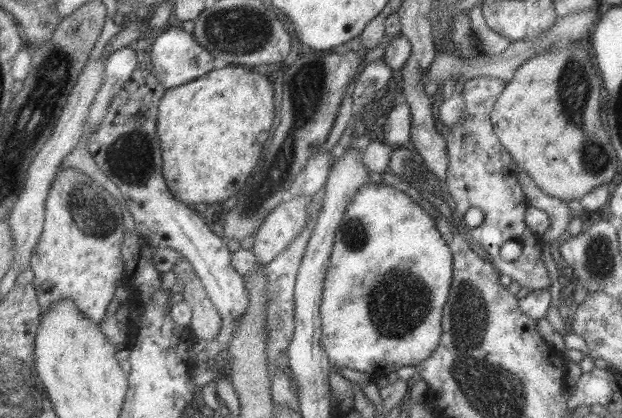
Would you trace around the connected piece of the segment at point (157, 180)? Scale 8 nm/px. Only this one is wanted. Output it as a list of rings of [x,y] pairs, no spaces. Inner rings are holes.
[[[139,64],[120,89],[111,96],[107,113],[88,135],[86,149],[96,166],[119,189],[126,209],[133,217],[134,231],[142,235],[153,248],[169,247],[185,258],[201,280],[213,307],[219,312],[222,325],[217,337],[209,343],[198,341],[189,349],[194,363],[205,362],[227,348],[241,315],[247,309],[245,281],[231,267],[225,238],[209,229],[203,222],[203,215],[176,199],[163,179],[160,143],[156,137],[156,116],[160,97],[166,89],[152,72],[145,69],[144,65],[139,67]]]

